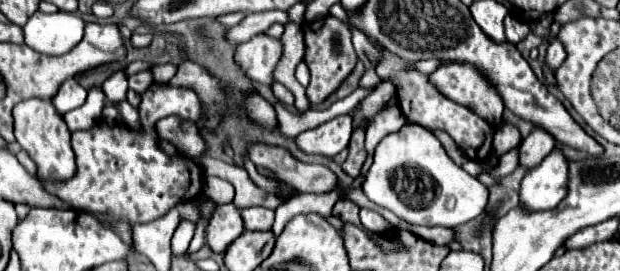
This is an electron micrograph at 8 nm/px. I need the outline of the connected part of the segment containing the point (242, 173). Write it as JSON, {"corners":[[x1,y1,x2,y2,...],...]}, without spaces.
{"corners":[[203,156,201,160,197,160,205,166,205,172,207,176,219,176,227,182,231,182,235,186,235,192,237,192,237,198,239,200,233,200,237,208,251,208,251,206,265,206,265,208,271,208,275,210,283,200,271,192,265,192,263,188,259,188,247,174,245,168,239,168,239,166,233,166,233,164,225,164,221,160,213,160,209,156]]}

